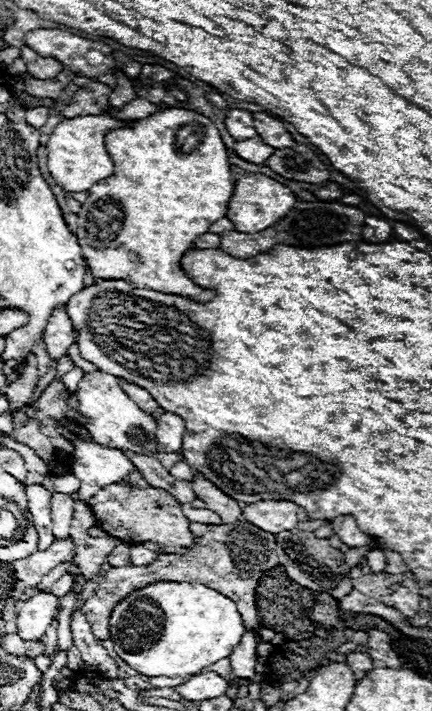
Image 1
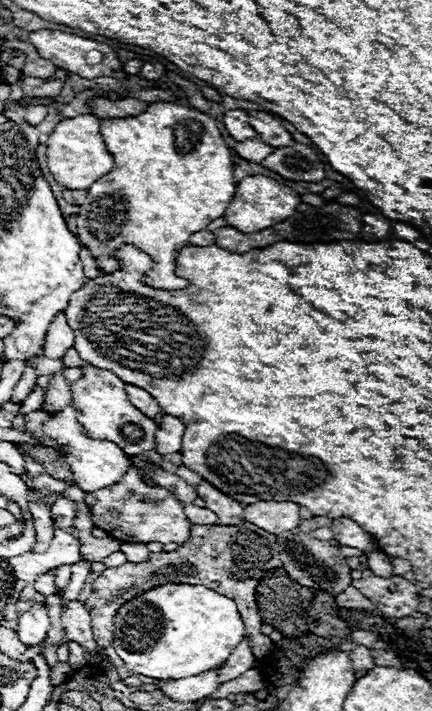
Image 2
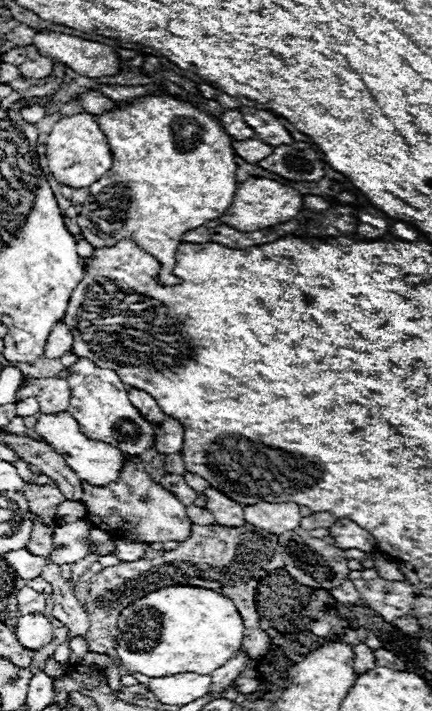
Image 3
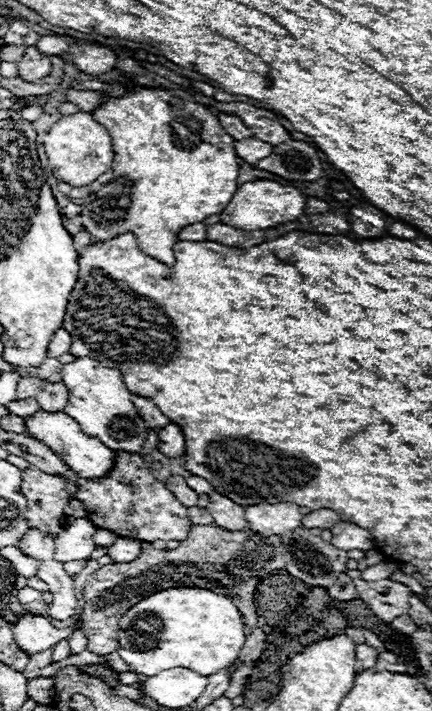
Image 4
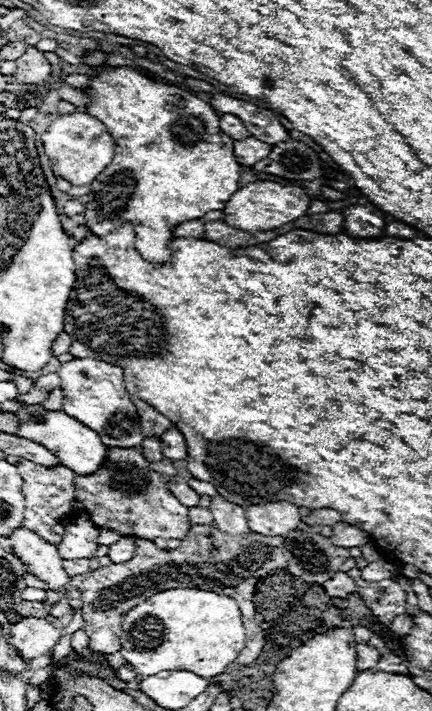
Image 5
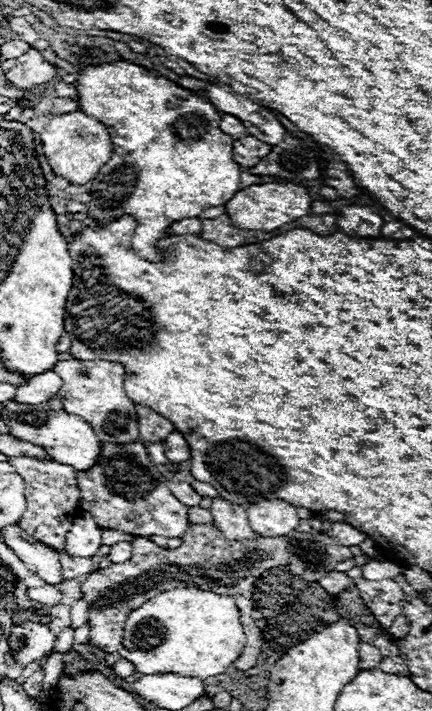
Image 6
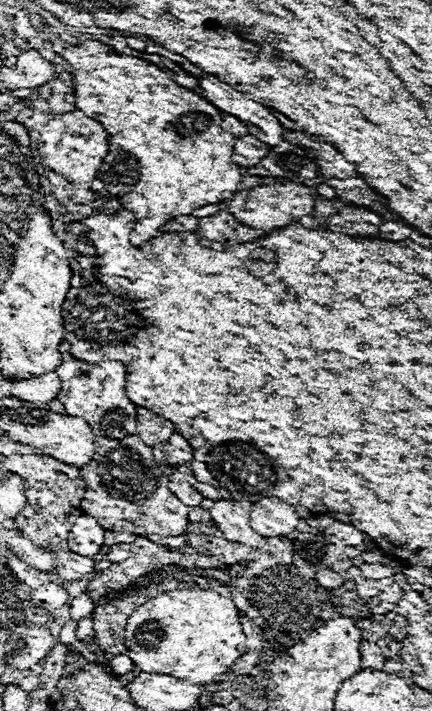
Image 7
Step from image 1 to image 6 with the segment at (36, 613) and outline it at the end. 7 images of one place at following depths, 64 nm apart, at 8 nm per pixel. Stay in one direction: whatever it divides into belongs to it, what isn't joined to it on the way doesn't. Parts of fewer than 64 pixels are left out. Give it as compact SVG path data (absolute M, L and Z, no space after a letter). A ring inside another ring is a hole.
M82 598L76 600L70 608L71 613L71 627L77 629L87 622L88 619L88 603L84 602ZM22 622L14 626L8 640L14 658L18 658L22 666L48 656L54 648L54 642L56 634L40 622Z

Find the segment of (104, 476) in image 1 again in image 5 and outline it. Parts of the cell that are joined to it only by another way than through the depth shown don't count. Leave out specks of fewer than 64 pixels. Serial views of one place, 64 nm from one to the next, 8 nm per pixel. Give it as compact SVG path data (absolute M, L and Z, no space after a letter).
M38 404L38 406L30 406L26 410L14 412L14 414L20 420L18 436L26 436L28 440L34 440L34 442L50 448L50 452L54 452L54 456L58 456L58 460L62 460L62 464L68 466L72 472L76 472L80 476L88 476L102 468L108 448L100 442L100 436L96 432L90 432L90 428L86 428L84 424L80 424L72 416L68 416L66 412L62 412L62 410L52 412Z

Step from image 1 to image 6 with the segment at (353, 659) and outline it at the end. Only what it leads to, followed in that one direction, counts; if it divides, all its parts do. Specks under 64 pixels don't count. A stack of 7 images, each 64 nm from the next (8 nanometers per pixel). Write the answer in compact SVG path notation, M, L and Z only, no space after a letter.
M360 642L358 644L358 654L360 654L360 668L364 668L364 670L378 668L378 664L382 660L380 650L376 646L368 644L368 642Z

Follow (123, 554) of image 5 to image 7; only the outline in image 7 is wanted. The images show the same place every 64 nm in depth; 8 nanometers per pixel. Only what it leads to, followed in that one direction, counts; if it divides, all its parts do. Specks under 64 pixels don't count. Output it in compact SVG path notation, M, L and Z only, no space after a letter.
M122 542L122 544L112 544L110 552L106 556L108 556L110 562L120 562L120 560L124 560L128 556L128 552L130 552L130 544Z

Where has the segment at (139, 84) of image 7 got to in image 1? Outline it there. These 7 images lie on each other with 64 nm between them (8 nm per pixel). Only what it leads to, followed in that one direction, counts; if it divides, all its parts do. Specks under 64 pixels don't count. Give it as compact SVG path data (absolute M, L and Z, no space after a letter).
M170 108L170 110L162 110L156 112L144 120L136 120L130 128L120 128L114 132L108 132L106 136L106 150L110 152L112 160L114 160L114 176L94 184L94 188L90 188L90 194L86 198L86 202L82 204L82 210L78 214L78 244L82 244L82 256L90 266L90 272L94 278L102 278L102 280L128 280L134 288L148 288L148 290L156 290L156 292L164 292L164 294L178 294L184 298L192 298L198 302L208 302L216 296L214 290L210 288L198 288L182 270L182 256L186 250L192 248L194 240L200 234L206 234L210 224L214 224L216 220L226 216L226 208L230 202L230 196L234 192L234 180L232 180L232 172L230 172L230 162L228 162L228 150L214 126L212 120L208 120L206 116L192 112L192 110L184 110L184 108Z

